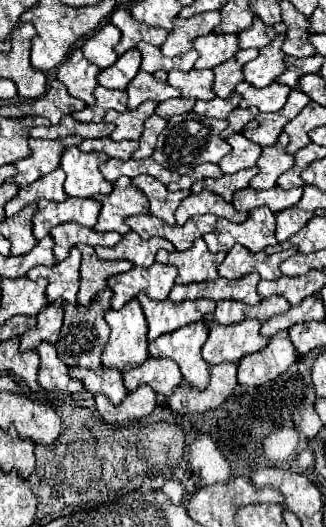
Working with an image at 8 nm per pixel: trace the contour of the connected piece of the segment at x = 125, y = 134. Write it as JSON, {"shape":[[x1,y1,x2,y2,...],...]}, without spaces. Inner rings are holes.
{"shape":[[144,102,140,104,136,110,126,110,122,114,118,112,108,112,104,120,116,124,116,130,112,132,112,140,120,142,120,140,138,140,144,132,144,122,154,114,154,108,158,104,156,102]]}

